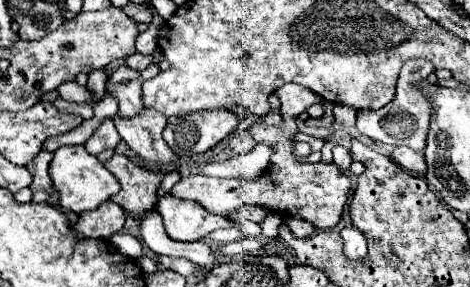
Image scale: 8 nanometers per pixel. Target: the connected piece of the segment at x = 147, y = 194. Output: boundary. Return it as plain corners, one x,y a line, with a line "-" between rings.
115,153
105,167
117,177
121,191
111,197
117,205
125,209
125,213
133,217
143,217
147,211
151,211
157,203
157,187
161,183
161,175
157,171
145,171
143,167
137,167
121,153

